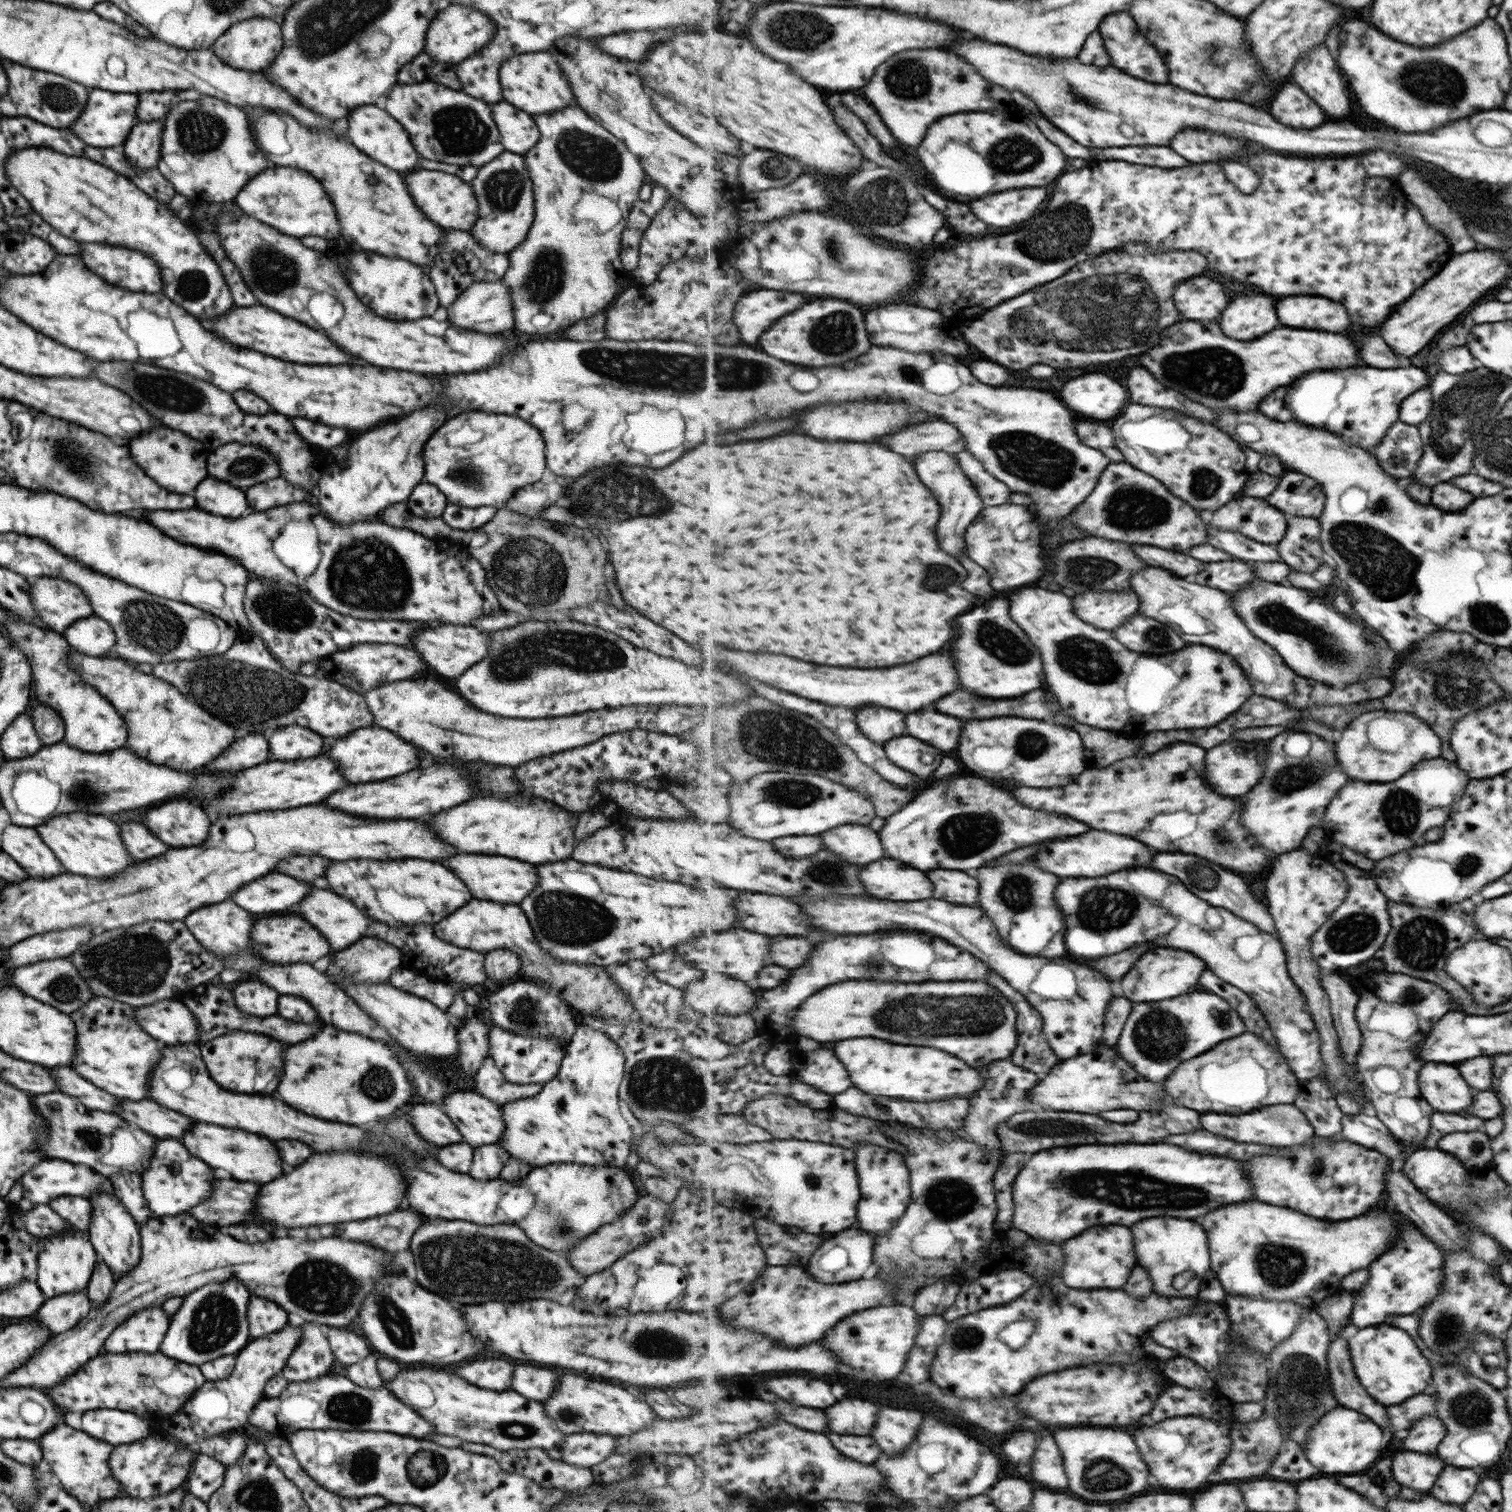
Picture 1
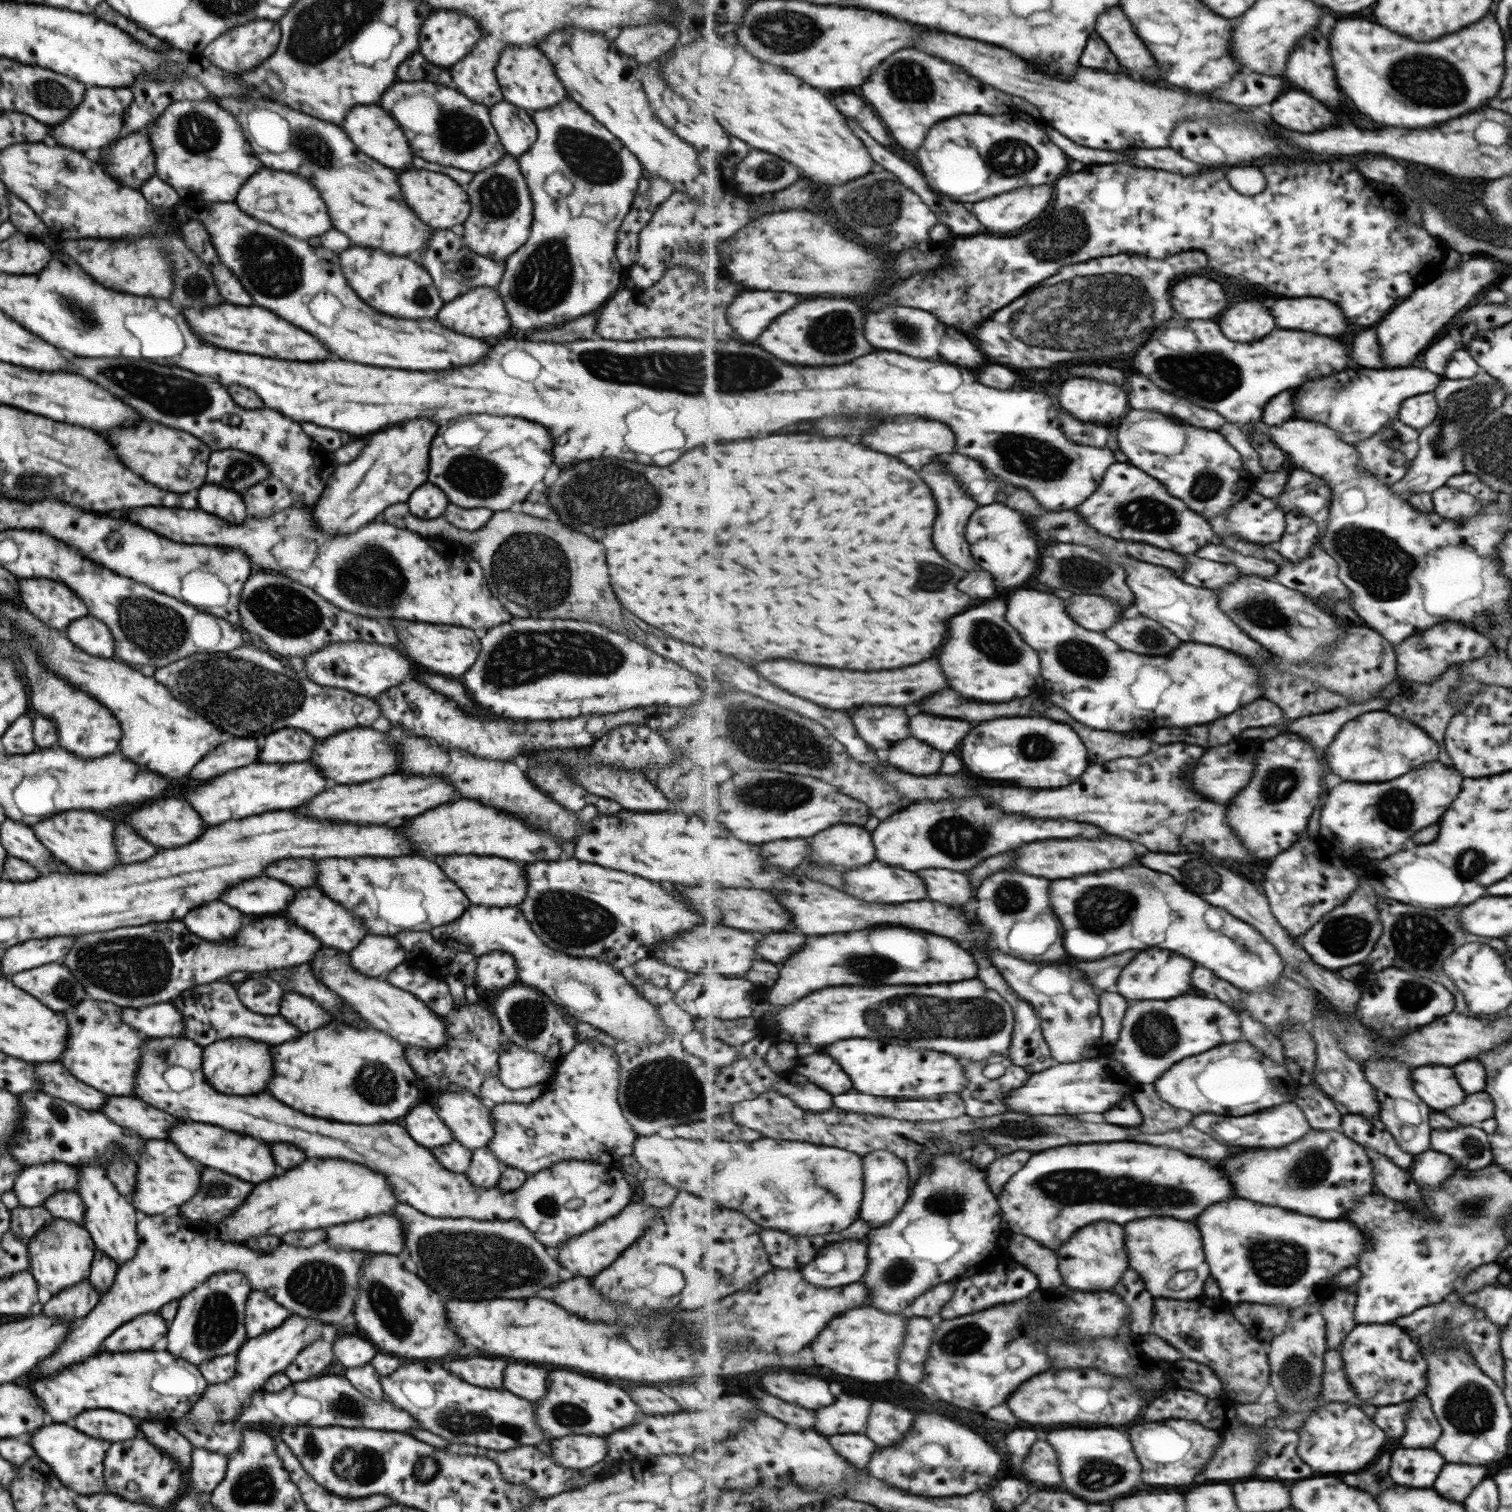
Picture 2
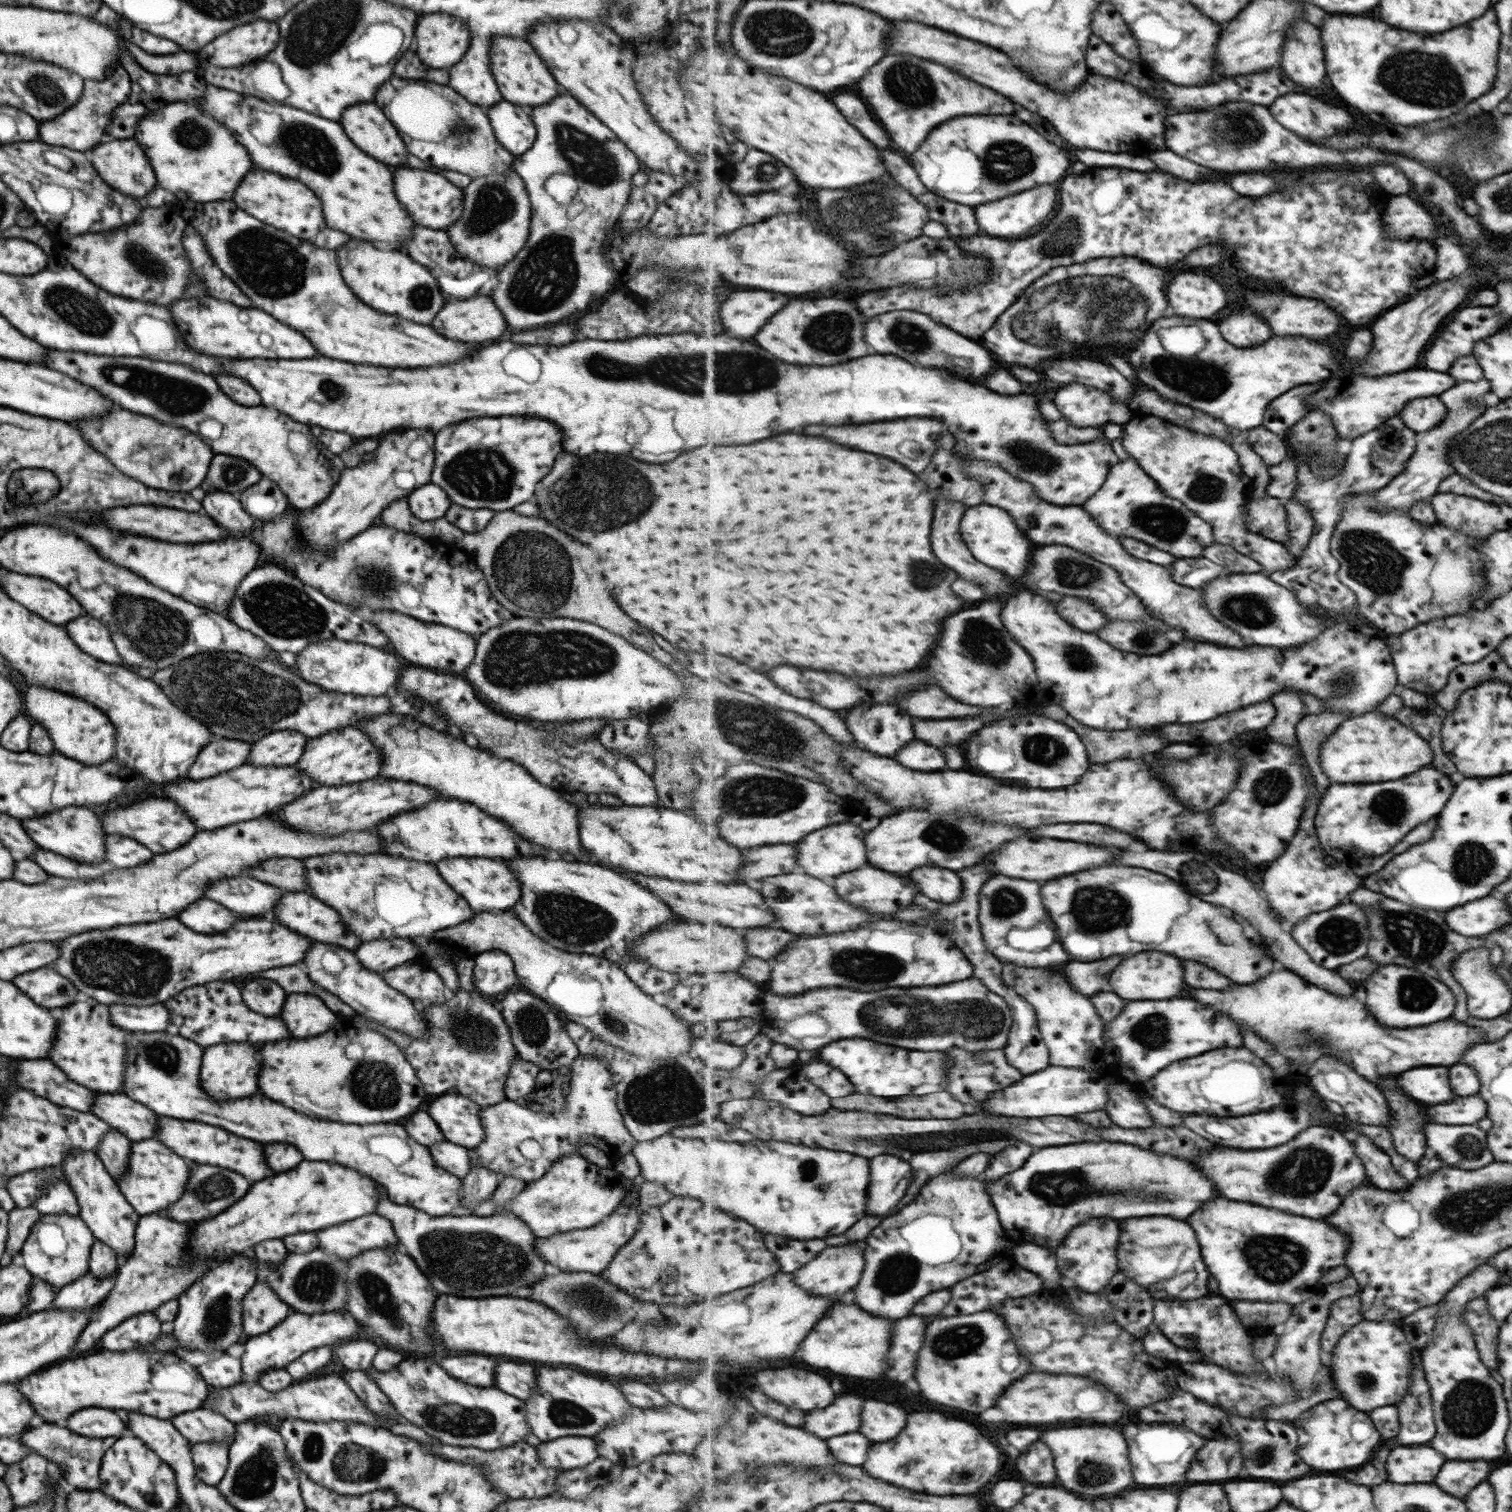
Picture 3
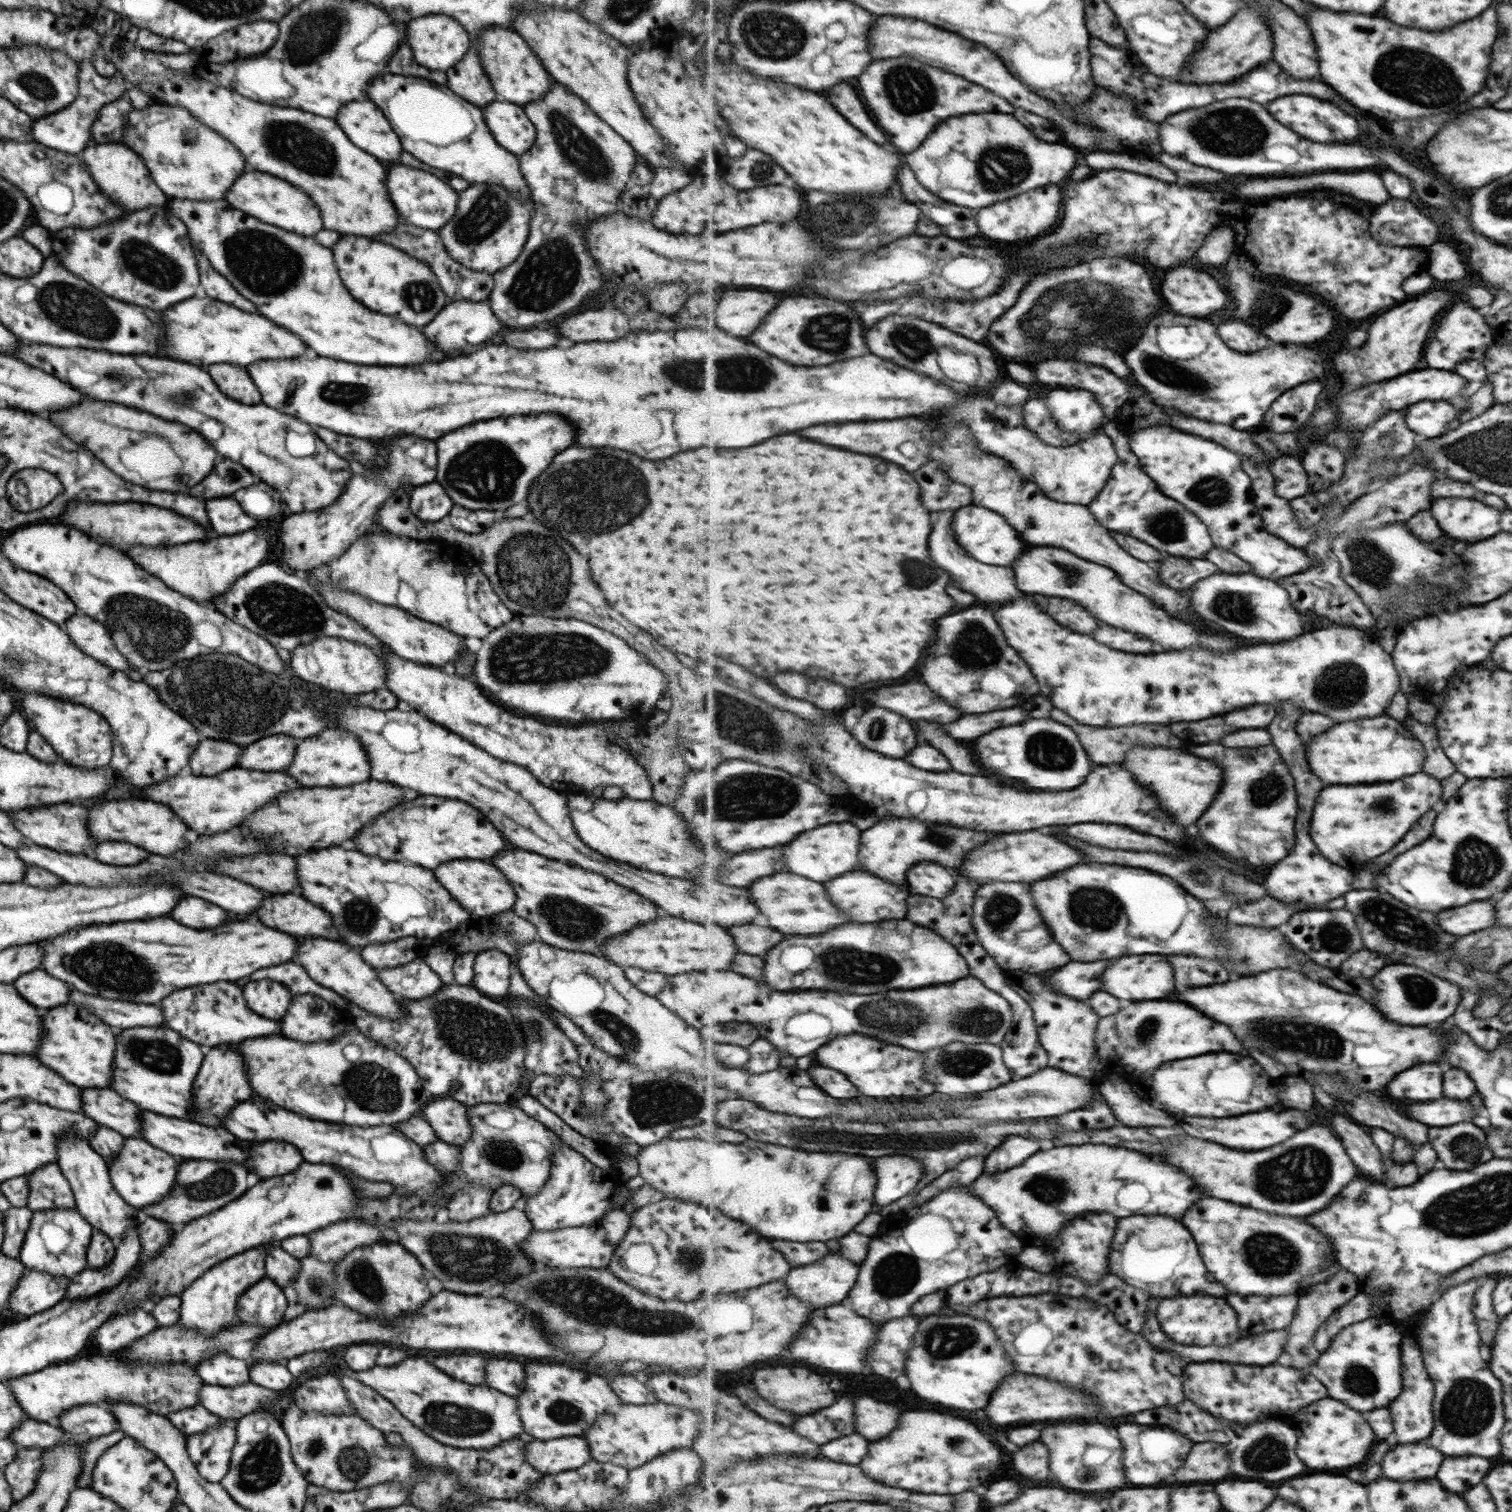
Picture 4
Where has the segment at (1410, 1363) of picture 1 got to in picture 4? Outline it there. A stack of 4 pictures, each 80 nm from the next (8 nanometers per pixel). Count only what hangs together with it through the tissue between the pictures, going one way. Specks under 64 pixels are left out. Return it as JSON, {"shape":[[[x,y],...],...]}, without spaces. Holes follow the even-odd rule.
{"shape":[[[1369,1317],[1363,1322],[1346,1326],[1332,1342],[1331,1348],[1320,1353],[1316,1366],[1323,1371],[1320,1381],[1328,1387],[1328,1396],[1348,1403],[1353,1410],[1369,1412],[1386,1407],[1401,1390],[1399,1345],[1402,1333],[1393,1322]]]}

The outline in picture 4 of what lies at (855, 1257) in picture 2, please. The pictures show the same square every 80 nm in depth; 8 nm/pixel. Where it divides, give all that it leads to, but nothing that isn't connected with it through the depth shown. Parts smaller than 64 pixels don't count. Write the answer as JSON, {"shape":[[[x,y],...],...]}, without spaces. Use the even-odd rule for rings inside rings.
{"shape":[[[831,1251],[827,1256],[809,1266],[801,1266],[793,1269],[786,1282],[793,1294],[808,1302],[817,1309],[825,1309],[828,1306],[846,1303],[846,1300],[859,1279],[859,1262],[853,1262],[847,1255]]]}

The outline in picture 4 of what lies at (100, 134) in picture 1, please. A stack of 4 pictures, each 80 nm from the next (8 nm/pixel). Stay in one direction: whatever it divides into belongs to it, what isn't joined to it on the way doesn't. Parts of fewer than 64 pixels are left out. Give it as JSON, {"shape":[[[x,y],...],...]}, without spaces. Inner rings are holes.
{"shape":[[[87,61],[78,64],[77,96],[64,109],[31,121],[31,141],[58,153],[76,154],[90,144],[90,126],[104,104],[117,100],[126,90],[122,74],[115,71],[110,77],[102,77]]]}

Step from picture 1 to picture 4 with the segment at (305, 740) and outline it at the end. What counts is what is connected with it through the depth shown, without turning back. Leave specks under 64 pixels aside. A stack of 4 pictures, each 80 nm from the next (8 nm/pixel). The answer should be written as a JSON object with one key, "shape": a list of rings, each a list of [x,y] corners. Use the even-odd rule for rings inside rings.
{"shape":[[[283,734],[261,738],[247,746],[243,745],[236,766],[247,770],[259,770],[259,772],[273,772],[273,770],[287,768],[293,760],[295,746],[297,740]]]}

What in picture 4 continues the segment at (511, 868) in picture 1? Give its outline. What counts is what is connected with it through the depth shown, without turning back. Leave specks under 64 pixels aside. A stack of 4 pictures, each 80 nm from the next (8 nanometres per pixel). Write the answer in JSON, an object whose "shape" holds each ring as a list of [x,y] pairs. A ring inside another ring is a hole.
{"shape":[[[453,860],[437,866],[433,870],[437,882],[451,894],[451,898],[456,900],[464,908],[469,916],[488,917],[506,910],[509,910],[515,902],[516,896],[507,880],[497,872],[491,864],[481,862],[481,860]]]}

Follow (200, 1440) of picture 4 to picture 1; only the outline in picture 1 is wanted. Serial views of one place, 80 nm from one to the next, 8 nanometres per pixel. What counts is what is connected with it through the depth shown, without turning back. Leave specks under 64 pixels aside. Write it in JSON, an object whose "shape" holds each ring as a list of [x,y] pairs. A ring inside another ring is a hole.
{"shape":[[[195,1452],[187,1475],[186,1492],[207,1502],[209,1496],[217,1491],[224,1480],[225,1467],[212,1456]]]}

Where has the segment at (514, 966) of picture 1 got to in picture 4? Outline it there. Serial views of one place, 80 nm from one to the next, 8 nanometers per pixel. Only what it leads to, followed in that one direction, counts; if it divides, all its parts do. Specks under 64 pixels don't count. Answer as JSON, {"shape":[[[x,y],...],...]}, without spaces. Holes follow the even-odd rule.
{"shape":[[[491,948],[476,953],[472,964],[471,986],[486,996],[503,996],[510,979],[510,960]]]}

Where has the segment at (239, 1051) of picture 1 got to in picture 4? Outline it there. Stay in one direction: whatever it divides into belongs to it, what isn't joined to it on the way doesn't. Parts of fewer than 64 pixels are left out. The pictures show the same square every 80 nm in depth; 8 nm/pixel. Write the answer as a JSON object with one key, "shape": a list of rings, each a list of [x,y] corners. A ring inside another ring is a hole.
{"shape":[[[211,1047],[205,1050],[203,1060],[201,1061],[199,1070],[193,1079],[193,1106],[195,1112],[188,1118],[191,1122],[205,1124],[211,1126],[211,1116],[215,1116],[215,1122],[223,1118],[223,1114],[227,1114],[237,1102],[243,1102],[251,1096],[251,1088],[245,1080],[245,1070],[243,1070],[243,1060],[235,1050],[219,1050]]]}

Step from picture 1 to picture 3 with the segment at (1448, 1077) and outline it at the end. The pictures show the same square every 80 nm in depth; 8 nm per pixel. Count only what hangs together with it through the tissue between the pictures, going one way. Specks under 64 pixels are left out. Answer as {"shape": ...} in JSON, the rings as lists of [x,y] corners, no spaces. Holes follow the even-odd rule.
{"shape":[[[1419,1066],[1399,1073],[1395,1082],[1407,1096],[1425,1104],[1443,1104],[1453,1098],[1453,1091],[1447,1084],[1448,1070],[1443,1066]]]}

